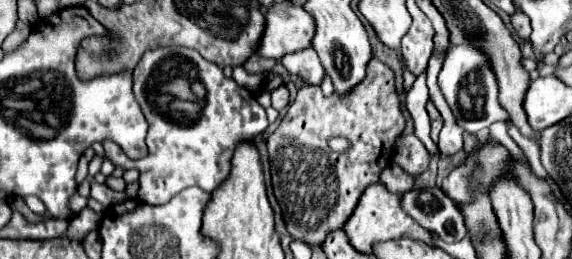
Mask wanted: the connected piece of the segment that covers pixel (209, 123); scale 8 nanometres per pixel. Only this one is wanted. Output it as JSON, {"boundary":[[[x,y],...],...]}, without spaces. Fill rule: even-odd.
{"boundary":[[[168,47],[160,49],[160,63],[140,63],[140,67],[134,69],[134,97],[142,107],[142,113],[150,125],[146,145],[148,155],[144,159],[132,161],[126,159],[124,151],[114,143],[102,143],[106,157],[122,169],[138,169],[140,171],[140,201],[148,205],[164,205],[170,201],[176,193],[180,193],[186,187],[198,185],[202,189],[214,191],[218,189],[230,175],[232,167],[232,155],[236,151],[236,145],[244,141],[254,141],[256,135],[264,133],[268,127],[268,119],[264,109],[256,103],[254,93],[240,87],[234,79],[226,79],[222,69],[218,65],[212,65],[200,57],[196,49],[186,47]]]}

